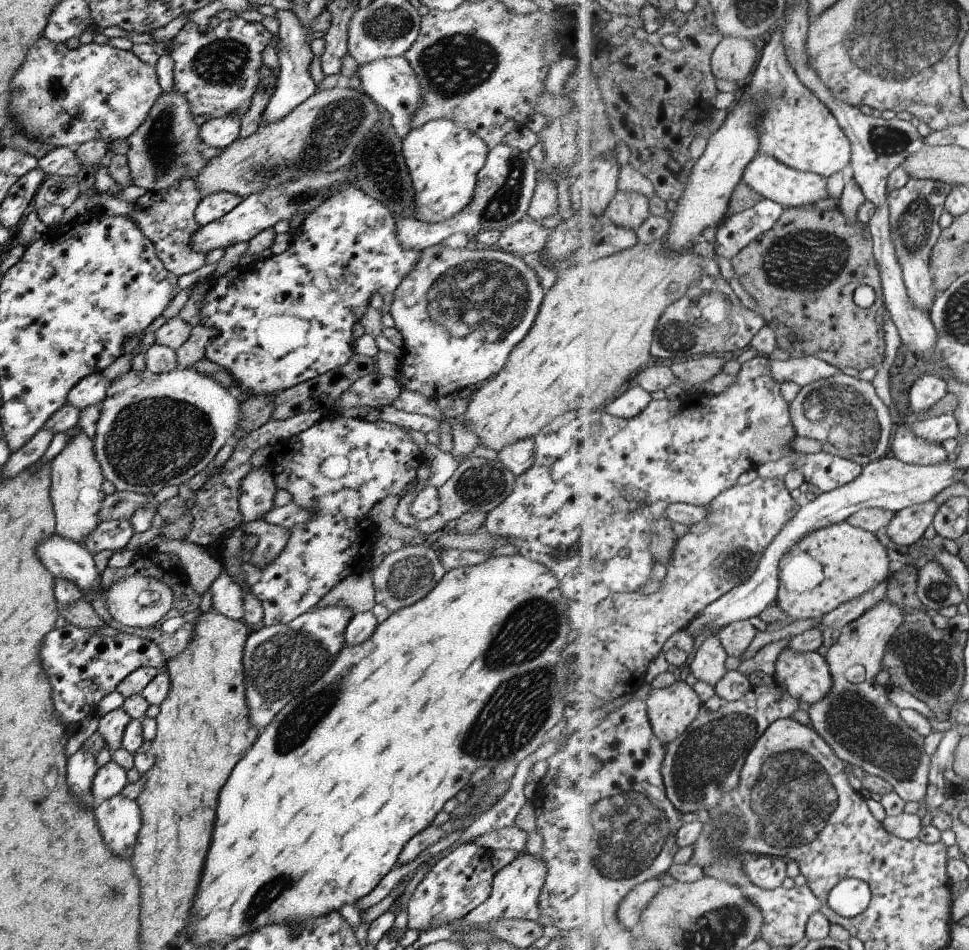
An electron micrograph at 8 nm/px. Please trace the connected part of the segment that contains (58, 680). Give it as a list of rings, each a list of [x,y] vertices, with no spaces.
[[[68,623],[57,625],[41,638],[39,646],[41,668],[47,674],[51,686],[53,714],[69,731],[87,716],[96,716],[98,702],[115,691],[115,686],[140,667],[165,667],[166,659],[151,642],[119,632],[111,626],[101,628],[77,628]]]

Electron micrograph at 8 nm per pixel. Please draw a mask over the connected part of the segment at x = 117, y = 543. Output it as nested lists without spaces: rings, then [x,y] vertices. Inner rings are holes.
[[[127,518],[99,521],[93,532],[85,538],[83,546],[92,554],[101,550],[119,550],[126,546],[133,532]]]

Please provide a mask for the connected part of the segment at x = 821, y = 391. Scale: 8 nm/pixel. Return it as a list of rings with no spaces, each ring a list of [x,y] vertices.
[[[843,373],[831,378],[823,378],[803,387],[799,396],[793,400],[790,411],[798,435],[816,439],[826,449],[832,450],[835,455],[861,464],[864,468],[890,451],[888,442],[893,436],[893,426],[895,426],[893,416],[891,416],[891,410],[885,406],[885,402],[877,396],[875,386],[871,382]]]

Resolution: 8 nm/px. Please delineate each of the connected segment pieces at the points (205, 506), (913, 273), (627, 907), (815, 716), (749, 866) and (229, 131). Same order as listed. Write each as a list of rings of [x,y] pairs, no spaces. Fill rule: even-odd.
[[[320,410],[319,412],[305,412],[292,416],[286,420],[269,419],[262,422],[261,426],[252,432],[243,434],[237,444],[233,443],[233,452],[227,458],[227,461],[221,466],[221,470],[217,474],[211,475],[201,488],[197,490],[198,499],[190,509],[190,518],[192,520],[189,534],[182,540],[195,544],[205,544],[207,546],[217,545],[222,535],[232,528],[240,528],[242,525],[241,514],[238,506],[239,486],[241,480],[249,474],[251,464],[249,458],[255,450],[263,448],[266,445],[273,445],[281,439],[287,439],[296,436],[299,432],[303,432],[313,426],[319,419],[323,419],[327,412]]]
[[[911,177],[903,188],[887,192],[891,240],[895,244],[897,260],[903,268],[903,280],[905,280],[911,302],[927,312],[930,312],[940,295],[939,290],[935,288],[931,260],[933,248],[943,232],[939,226],[939,218],[945,210],[945,200],[951,194],[951,190],[953,190],[953,185],[945,182]]]
[[[659,879],[646,880],[637,884],[627,898],[619,904],[616,910],[616,918],[625,926],[625,930],[633,930],[637,924],[640,924],[643,918],[643,912],[649,908],[649,902],[655,900],[659,890],[663,888]]]
[[[885,598],[877,606],[865,612],[858,620],[845,626],[841,638],[828,650],[828,662],[833,672],[833,690],[807,711],[814,730],[827,742],[845,763],[859,767],[868,774],[883,778],[891,784],[906,803],[921,802],[928,796],[932,756],[925,752],[925,738],[917,730],[909,728],[900,716],[900,709],[887,698],[886,686],[877,684],[877,674],[884,670],[885,650],[893,634],[905,622],[903,608]]]
[[[756,856],[744,862],[745,876],[763,890],[776,890],[787,878],[787,864],[784,858]]]
[[[227,114],[223,118],[211,118],[199,126],[199,140],[205,147],[227,148],[238,139],[241,116]]]

